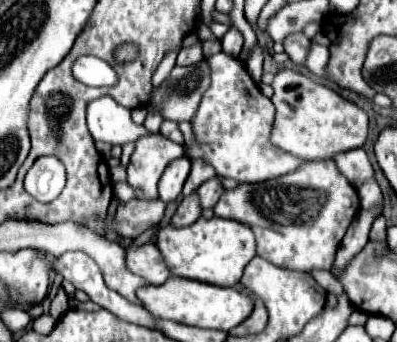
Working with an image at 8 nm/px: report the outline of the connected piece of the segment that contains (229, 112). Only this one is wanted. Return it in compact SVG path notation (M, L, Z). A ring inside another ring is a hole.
M226 52L210 56L208 64L212 70L212 84L204 92L200 108L192 118L196 138L186 146L188 156L204 158L214 166L218 176L232 178L238 184L274 180L302 166L304 162L300 158L278 150L270 142L270 130L274 126L274 104L258 90L244 64Z

